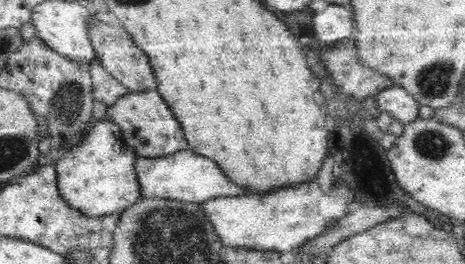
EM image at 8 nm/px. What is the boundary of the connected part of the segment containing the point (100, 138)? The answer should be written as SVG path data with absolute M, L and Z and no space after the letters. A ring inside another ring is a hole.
M113 118L92 120L83 139L65 152L55 163L59 172L59 188L63 196L87 214L108 214L133 207L143 199L137 161L139 152L123 138L123 128Z

